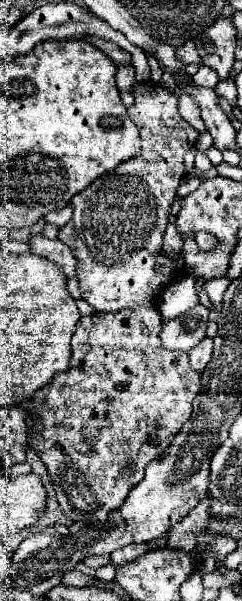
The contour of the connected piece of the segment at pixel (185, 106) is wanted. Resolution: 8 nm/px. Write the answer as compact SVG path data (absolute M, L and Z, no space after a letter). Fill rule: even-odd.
M182 89L180 91L180 105L178 105L178 111L180 111L180 115L184 117L184 121L190 125L190 127L194 127L196 131L200 131L200 133L204 133L206 129L204 129L204 121L202 121L202 117L200 117L200 107L196 105L196 101Z

